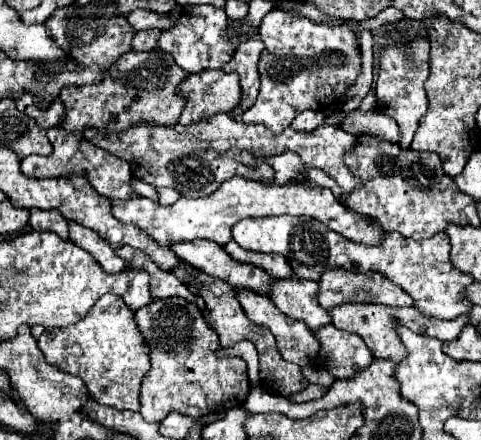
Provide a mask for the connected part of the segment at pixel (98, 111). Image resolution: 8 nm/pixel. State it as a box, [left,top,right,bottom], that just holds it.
[21,48,189,198]

